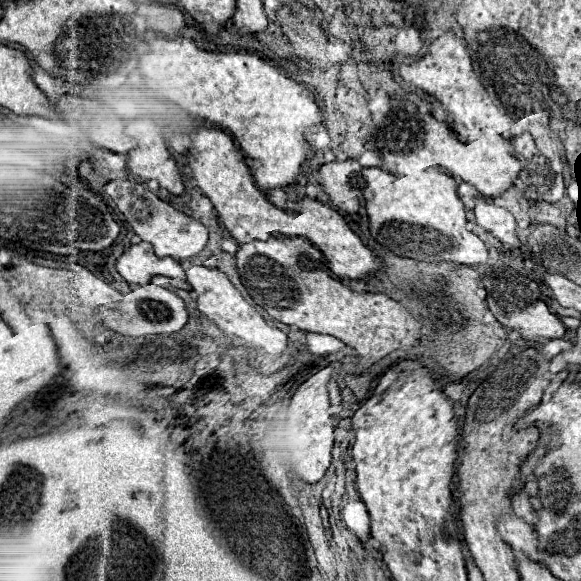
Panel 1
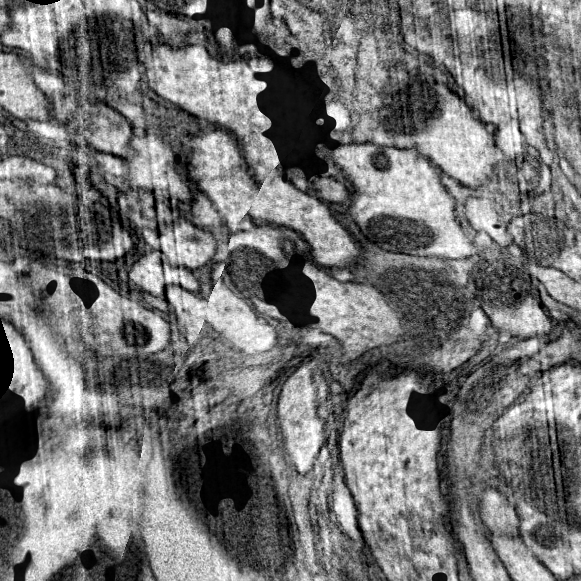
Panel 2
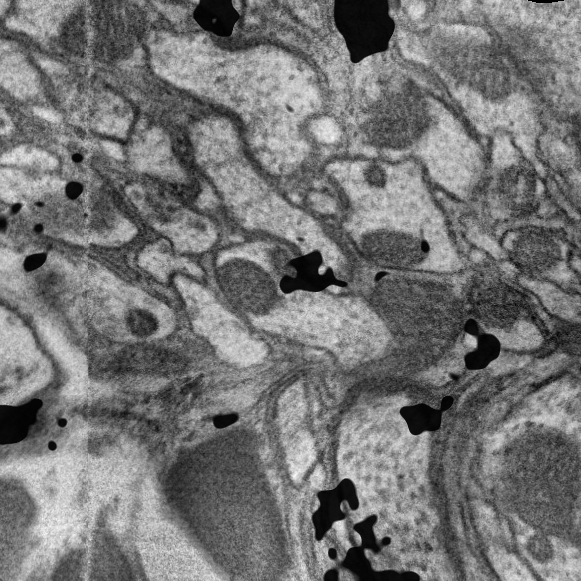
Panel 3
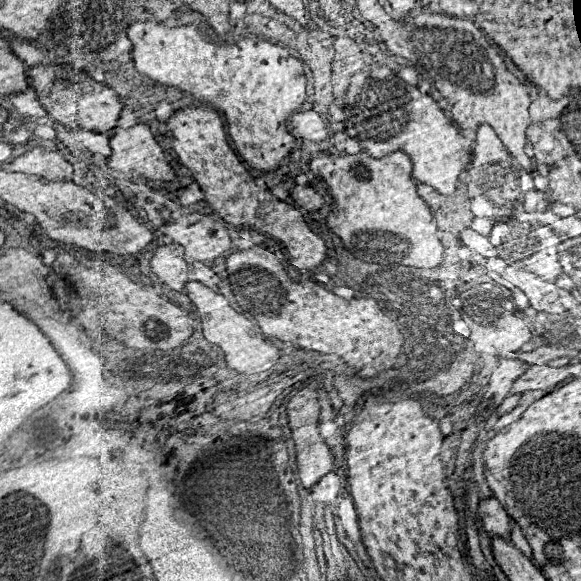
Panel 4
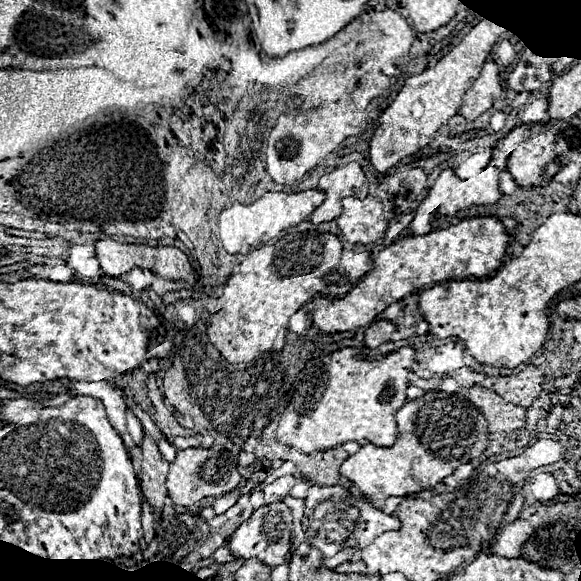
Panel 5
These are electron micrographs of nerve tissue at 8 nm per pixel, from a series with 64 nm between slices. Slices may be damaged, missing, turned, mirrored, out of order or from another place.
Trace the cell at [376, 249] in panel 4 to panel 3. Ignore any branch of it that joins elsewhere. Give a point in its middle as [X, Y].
[394, 221]

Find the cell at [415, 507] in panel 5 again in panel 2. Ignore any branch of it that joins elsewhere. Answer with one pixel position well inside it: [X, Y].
[465, 44]

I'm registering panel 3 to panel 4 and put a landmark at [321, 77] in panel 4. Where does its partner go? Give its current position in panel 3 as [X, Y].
[334, 82]

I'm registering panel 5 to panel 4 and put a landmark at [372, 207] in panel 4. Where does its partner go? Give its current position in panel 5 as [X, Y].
[349, 396]

